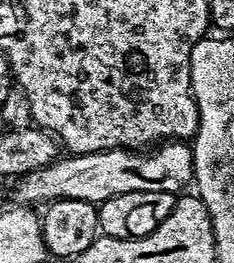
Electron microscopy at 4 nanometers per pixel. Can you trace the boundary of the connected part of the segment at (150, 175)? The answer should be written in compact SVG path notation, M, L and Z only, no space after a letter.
M177 139L157 144L147 151L107 149L101 153L57 156L46 168L20 177L16 197L28 207L35 206L35 201L47 203L58 199L82 199L98 207L106 199L114 199L114 195L126 195L130 191L179 194L180 188L192 180L192 146Z

